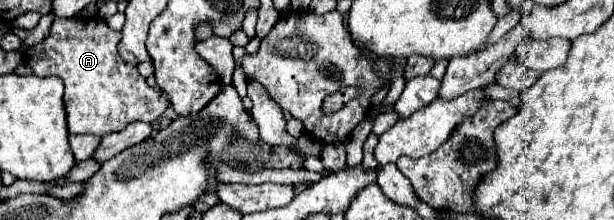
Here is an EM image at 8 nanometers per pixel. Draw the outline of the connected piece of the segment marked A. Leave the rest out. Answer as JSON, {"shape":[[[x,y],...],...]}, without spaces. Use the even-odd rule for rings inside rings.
{"shape":[[[55,17],[53,25],[51,25],[49,37],[47,37],[45,41],[37,43],[35,47],[27,49],[27,63],[29,63],[29,67],[33,69],[35,75],[57,75],[57,77],[61,77],[61,79],[65,81],[65,111],[67,111],[67,129],[69,129],[69,133],[89,133],[89,135],[103,137],[103,135],[107,135],[107,133],[125,129],[125,127],[127,127],[129,123],[133,123],[133,121],[153,123],[153,121],[159,119],[159,117],[163,115],[163,111],[167,109],[167,97],[161,95],[161,93],[157,93],[155,89],[151,89],[151,87],[145,83],[145,79],[139,75],[137,67],[135,67],[135,65],[127,65],[127,63],[119,57],[119,53],[117,53],[119,37],[121,37],[121,33],[119,33],[119,31],[113,31],[103,19],[81,19],[81,17],[79,17],[79,19],[65,19],[65,17]]]}

